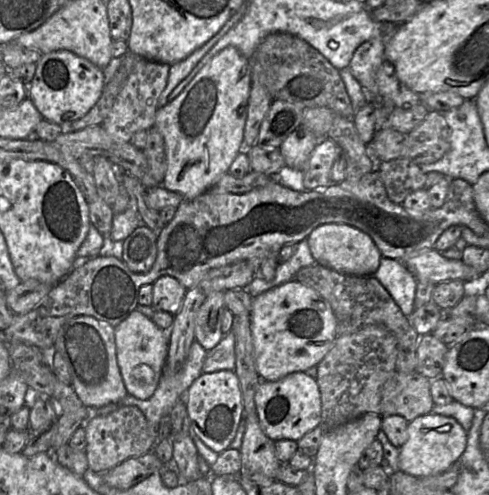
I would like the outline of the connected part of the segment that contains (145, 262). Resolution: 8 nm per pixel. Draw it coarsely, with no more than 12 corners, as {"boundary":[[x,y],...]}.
{"boundary":[[137,227],[111,253],[134,273],[148,272],[157,235]]}

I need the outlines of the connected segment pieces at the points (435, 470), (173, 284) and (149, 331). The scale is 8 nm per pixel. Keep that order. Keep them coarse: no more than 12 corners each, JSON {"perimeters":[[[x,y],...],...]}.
{"perimeters":[[[431,412],[411,421],[399,470],[424,478],[460,460],[468,432]],[[172,276],[153,283],[154,311],[175,315],[187,289]],[[133,310],[115,326],[127,392],[149,399],[168,355],[168,333]]]}

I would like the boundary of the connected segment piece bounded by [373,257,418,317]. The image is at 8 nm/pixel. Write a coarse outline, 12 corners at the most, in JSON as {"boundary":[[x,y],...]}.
{"boundary":[[382,257],[373,275],[403,314],[414,311],[418,281],[399,260]]}

